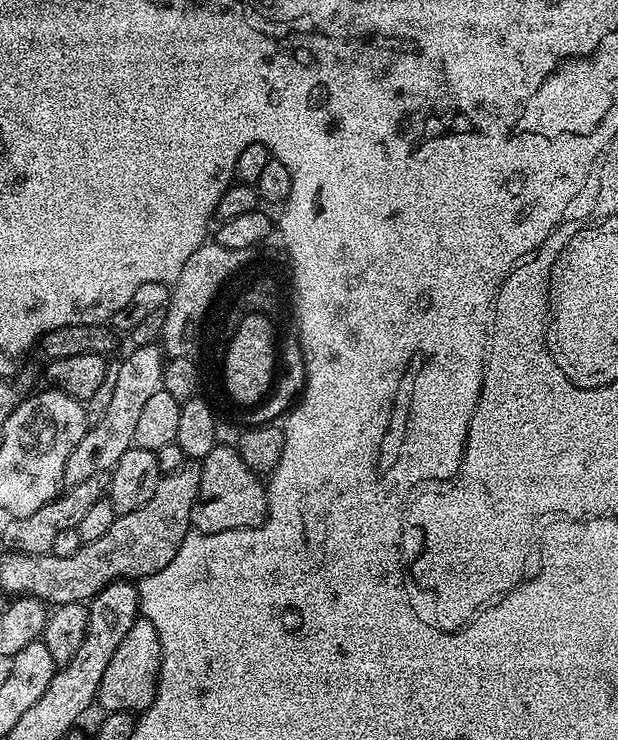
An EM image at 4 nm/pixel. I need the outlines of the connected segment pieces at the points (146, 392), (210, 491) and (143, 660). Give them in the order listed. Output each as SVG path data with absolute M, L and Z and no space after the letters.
M133 347L132 353L124 361L115 365L118 370L118 382L114 385L114 394L110 397L110 406L106 406L106 414L91 425L88 433L74 446L70 458L66 458L64 484L86 482L94 474L111 473L112 467L126 454L126 450L134 447L134 429L146 402L156 392L161 391L160 359L154 348Z
M217 443L200 464L200 489L192 507L192 528L197 532L225 532L258 528L268 516L265 481L242 462L235 447Z
M138 618L134 626L122 638L118 650L114 650L114 658L110 658L110 666L106 666L106 674L102 674L102 682L96 691L95 703L104 707L105 713L145 712L156 697L156 683L160 681L160 646L158 630L150 621Z

